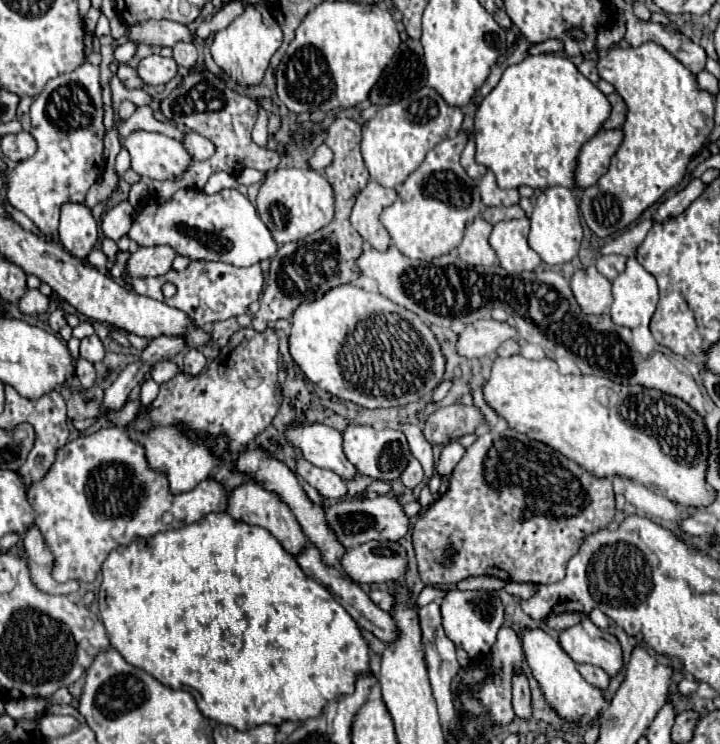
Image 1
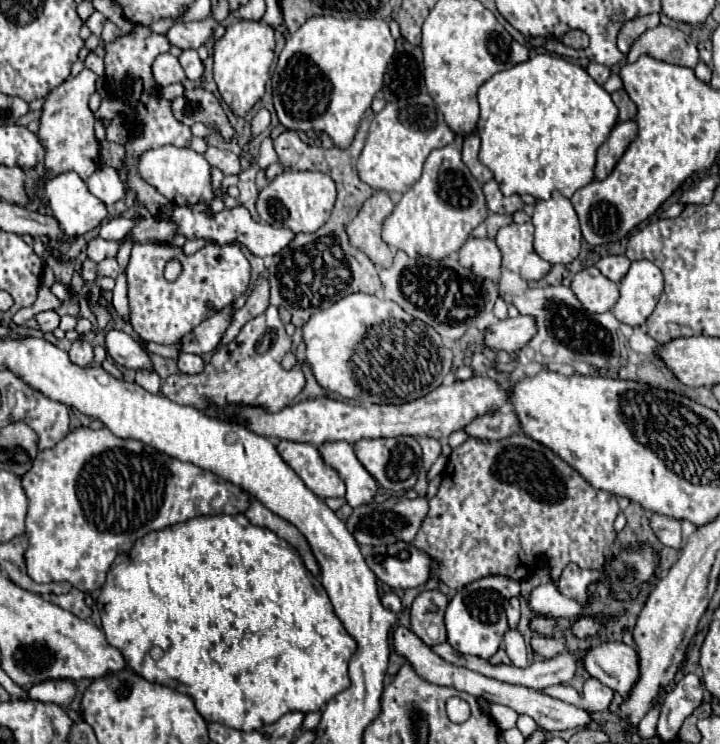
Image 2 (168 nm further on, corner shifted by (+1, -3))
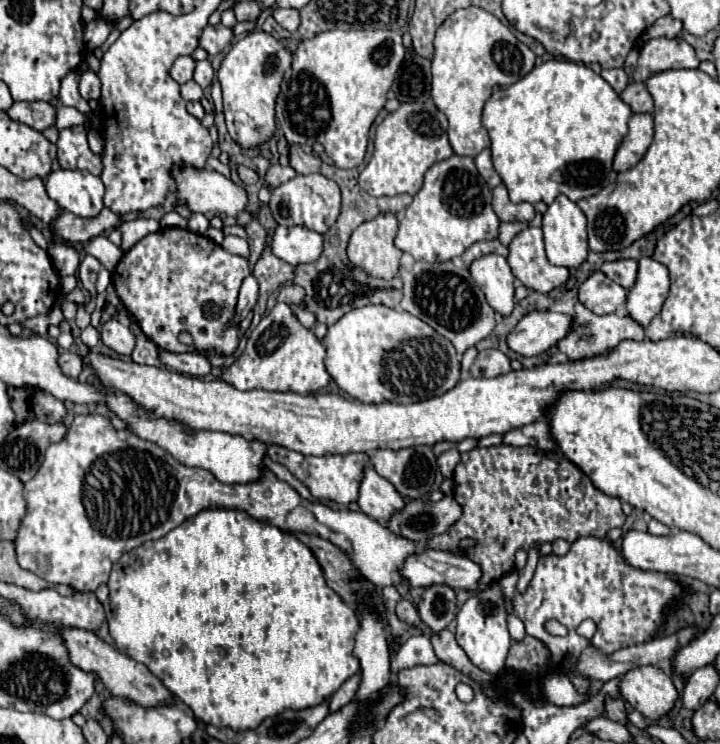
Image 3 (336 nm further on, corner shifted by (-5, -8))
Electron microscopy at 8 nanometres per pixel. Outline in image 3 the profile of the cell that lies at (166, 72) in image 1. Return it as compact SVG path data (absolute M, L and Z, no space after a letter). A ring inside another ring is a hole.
M180 56L176 58L176 62L170 68L170 76L178 82L178 84L186 84L188 80L192 80L192 72L194 72L194 60L190 56Z

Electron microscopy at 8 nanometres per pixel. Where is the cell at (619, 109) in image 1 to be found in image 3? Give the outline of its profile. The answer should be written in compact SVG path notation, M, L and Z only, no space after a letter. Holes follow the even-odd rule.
M632 82L626 86L626 90L620 94L620 98L632 108L632 112L636 114L652 114L654 110L654 102L650 92L646 90L644 82Z

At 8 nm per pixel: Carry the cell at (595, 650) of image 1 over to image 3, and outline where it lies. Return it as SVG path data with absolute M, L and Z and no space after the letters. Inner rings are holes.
M636 666L620 676L620 694L642 716L658 720L674 706L678 692L658 666Z

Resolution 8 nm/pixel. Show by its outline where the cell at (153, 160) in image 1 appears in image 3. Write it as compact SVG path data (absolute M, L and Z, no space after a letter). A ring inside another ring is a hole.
M178 166L172 170L172 180L174 180L174 192L180 204L186 204L192 212L200 212L206 218L226 218L226 216L236 216L238 212L244 210L246 206L246 192L236 186L230 178L224 178L212 168L200 168L196 170L194 166Z

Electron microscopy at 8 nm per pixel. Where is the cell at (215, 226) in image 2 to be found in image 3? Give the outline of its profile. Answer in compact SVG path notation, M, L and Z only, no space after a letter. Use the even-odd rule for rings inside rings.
M276 226L276 230L272 232L270 248L274 256L286 260L292 266L314 262L322 254L322 234L302 226Z

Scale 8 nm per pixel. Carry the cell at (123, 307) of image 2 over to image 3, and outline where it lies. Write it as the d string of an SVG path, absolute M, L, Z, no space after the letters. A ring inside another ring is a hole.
M134 330L134 336L136 336L136 348L130 358L142 366L162 366L158 356L160 354L158 346L150 338L146 338L140 330Z

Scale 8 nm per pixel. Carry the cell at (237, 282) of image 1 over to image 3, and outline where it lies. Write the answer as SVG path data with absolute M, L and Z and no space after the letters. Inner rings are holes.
M162 228L124 254L112 274L112 284L126 310L158 348L168 352L208 350L232 354L238 346L238 332L222 330L234 314L240 282L248 274L252 274L248 258L230 254L200 234L182 228ZM180 332L192 336L192 346L178 340Z

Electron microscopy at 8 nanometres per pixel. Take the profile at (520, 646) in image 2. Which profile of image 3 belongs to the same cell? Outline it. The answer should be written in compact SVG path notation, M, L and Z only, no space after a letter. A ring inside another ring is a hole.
M510 614L510 616L508 616L508 632L510 632L510 636L512 636L512 640L514 640L514 642L520 642L520 640L526 636L524 624L522 624L522 622L520 622L520 618L518 618L518 616L514 616L514 614Z

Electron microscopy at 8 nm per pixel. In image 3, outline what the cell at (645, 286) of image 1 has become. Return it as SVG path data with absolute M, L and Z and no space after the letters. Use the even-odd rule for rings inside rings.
M648 256L640 258L636 284L628 292L626 302L628 316L646 328L652 322L652 318L660 312L668 296L668 288L670 288L668 270L654 258Z

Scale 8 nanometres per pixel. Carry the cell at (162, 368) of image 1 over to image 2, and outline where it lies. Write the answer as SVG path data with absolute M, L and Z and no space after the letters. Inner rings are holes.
M106 331L106 351L116 361L116 365L130 369L152 369L148 353L124 331Z

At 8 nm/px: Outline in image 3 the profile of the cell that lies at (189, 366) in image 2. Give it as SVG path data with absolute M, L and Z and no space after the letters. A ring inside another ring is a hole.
M160 352L160 360L164 366L180 372L180 374L188 374L188 376L208 376L210 374L210 362L196 352L186 352L186 354L174 354L174 352Z

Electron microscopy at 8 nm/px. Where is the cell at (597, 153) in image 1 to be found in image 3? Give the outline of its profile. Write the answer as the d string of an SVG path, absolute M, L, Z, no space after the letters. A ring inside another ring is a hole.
M632 114L628 122L628 134L620 142L616 156L614 156L614 172L624 172L632 168L648 150L652 136L654 136L654 122L652 114Z

